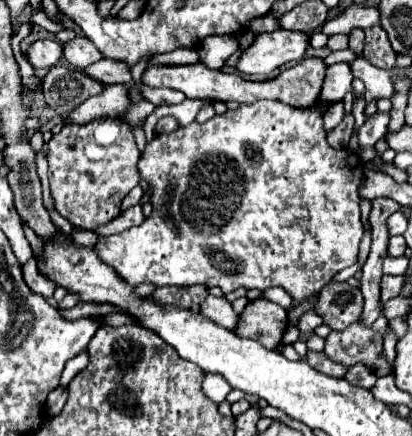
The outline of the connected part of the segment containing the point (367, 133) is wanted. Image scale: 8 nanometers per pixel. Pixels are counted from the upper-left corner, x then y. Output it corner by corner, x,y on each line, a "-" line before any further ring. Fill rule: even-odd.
376,112
370,118
366,118
366,122
364,122
364,126
360,128
360,134
358,134
360,146
358,146
356,152
360,154
360,148
374,146
386,134
388,122
390,122
390,116
388,114
382,114
382,112

